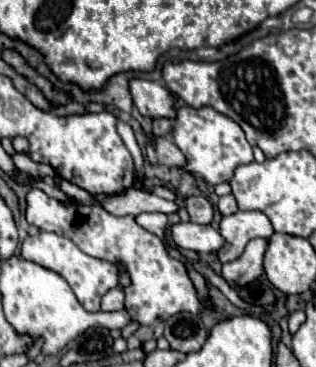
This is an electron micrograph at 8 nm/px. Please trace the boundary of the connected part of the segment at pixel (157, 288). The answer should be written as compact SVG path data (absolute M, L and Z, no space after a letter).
M31 188L31 192L27 194L27 220L29 224L41 230L67 236L85 254L93 258L109 260L113 264L117 260L123 260L131 274L131 286L125 290L125 310L141 326L155 324L159 318L167 320L169 316L179 312L191 312L191 314L201 312L201 302L187 274L185 264L171 258L163 240L147 232L143 226L139 226L133 216L121 216L121 218L111 216L99 204L95 206L79 206L75 202L61 204L59 200L49 198L45 192Z

